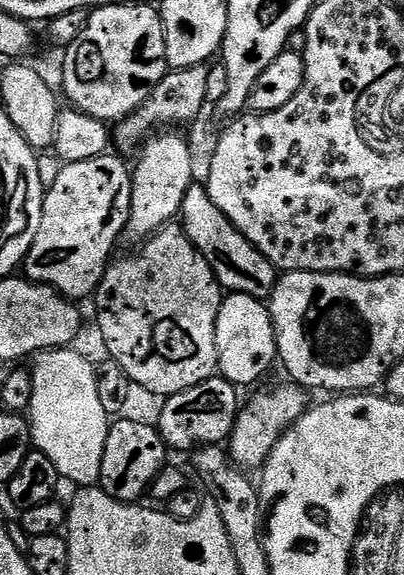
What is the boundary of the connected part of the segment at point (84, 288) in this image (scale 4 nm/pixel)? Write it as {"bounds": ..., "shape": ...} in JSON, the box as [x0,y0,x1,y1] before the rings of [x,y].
{"bounds":[22,154,133,300],"shape":[[[105,154],[86,162],[65,163],[58,178],[47,185],[42,206],[42,226],[22,268],[27,279],[51,284],[69,300],[91,297],[113,259],[112,251],[125,235],[130,218],[133,169],[120,156]]]}

